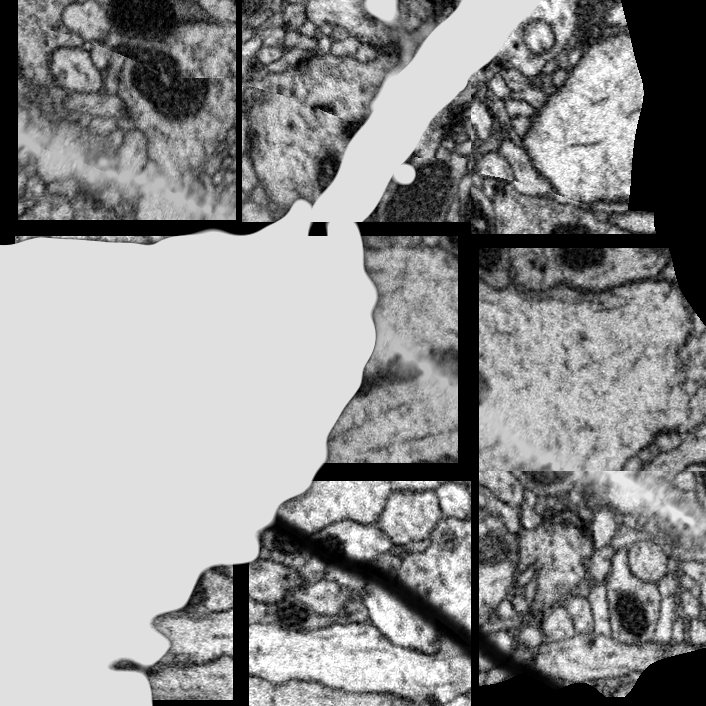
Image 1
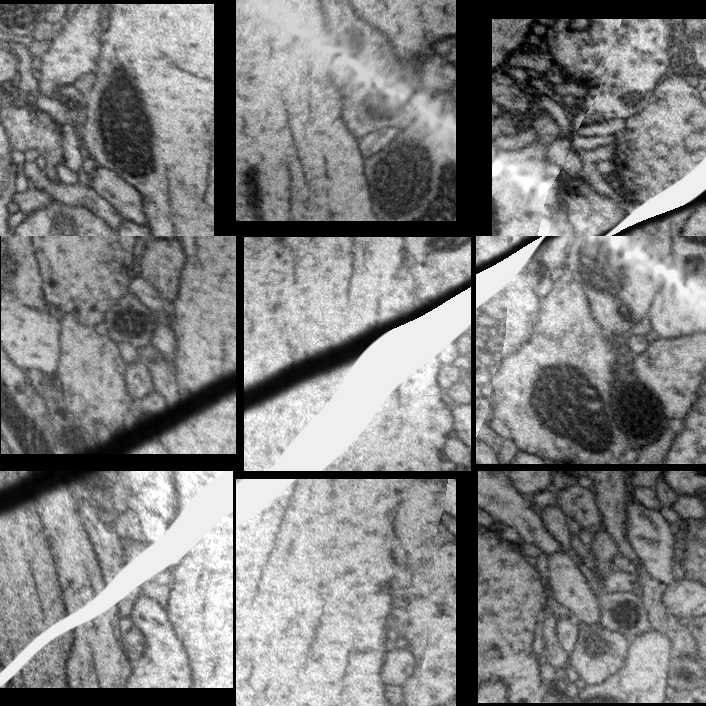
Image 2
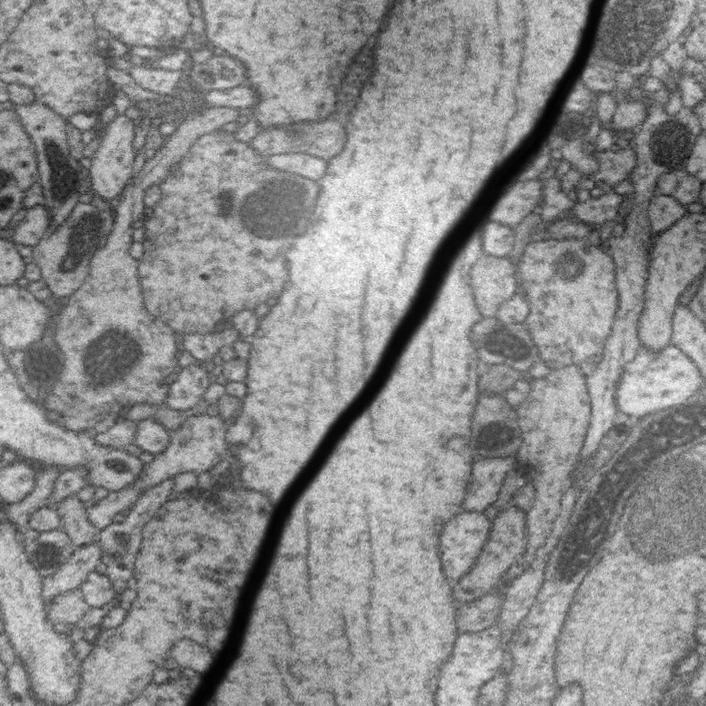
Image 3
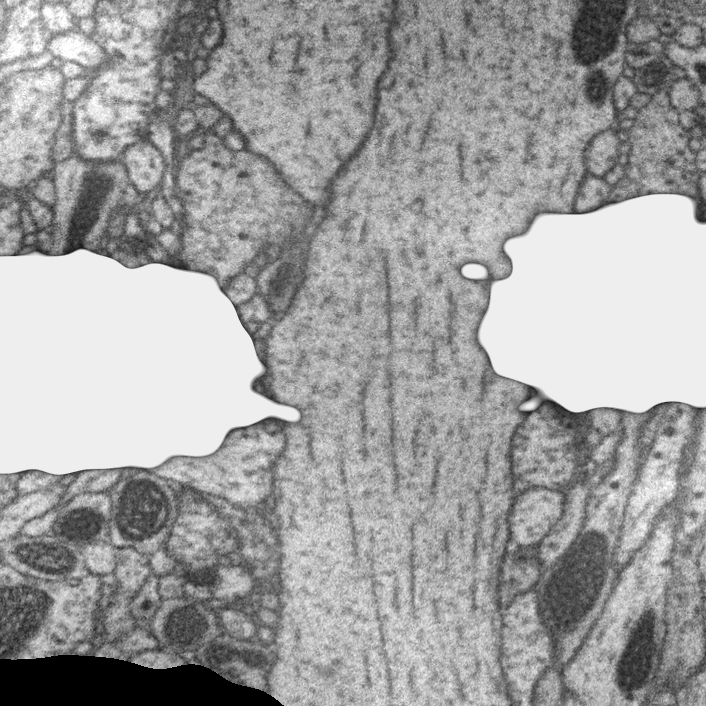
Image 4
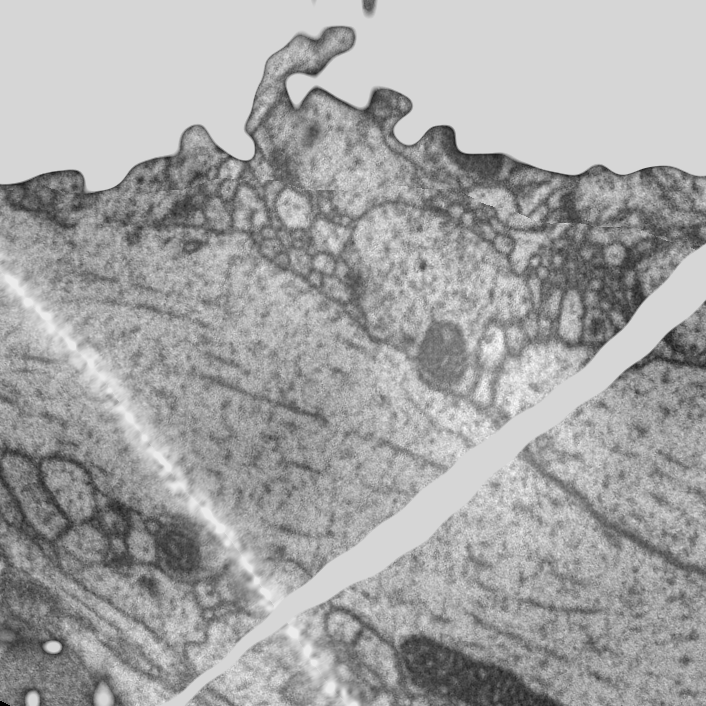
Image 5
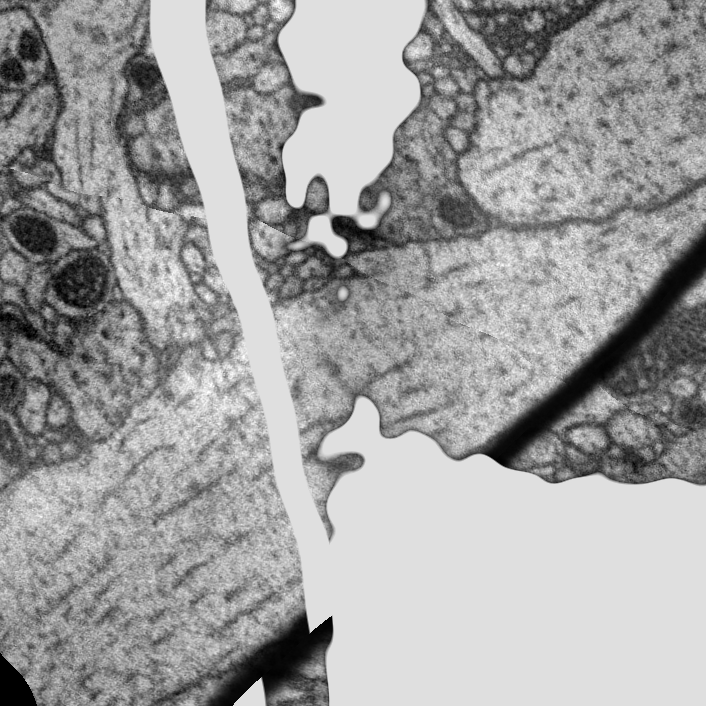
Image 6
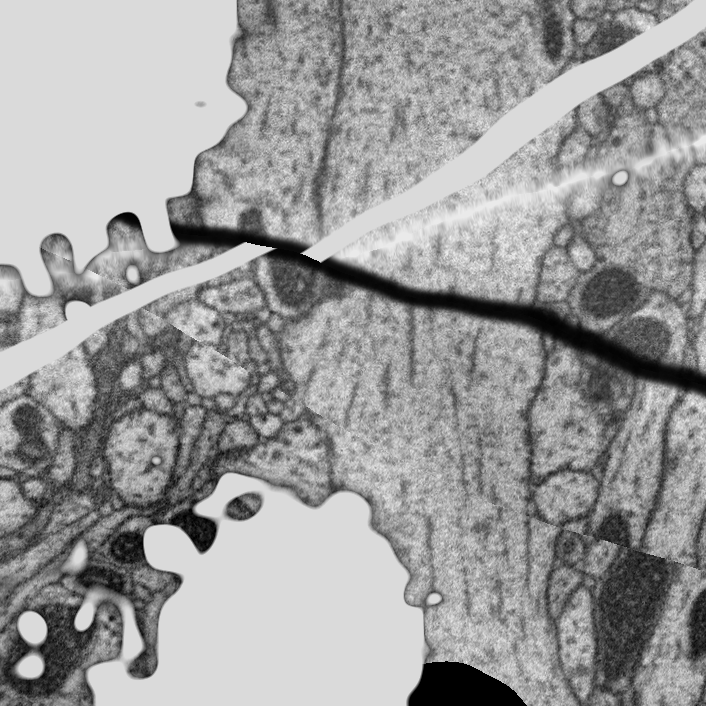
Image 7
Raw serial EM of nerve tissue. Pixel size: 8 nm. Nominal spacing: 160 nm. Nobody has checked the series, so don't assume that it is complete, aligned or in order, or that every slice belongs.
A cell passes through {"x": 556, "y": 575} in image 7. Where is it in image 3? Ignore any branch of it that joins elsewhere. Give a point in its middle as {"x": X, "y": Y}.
{"x": 507, "y": 543}

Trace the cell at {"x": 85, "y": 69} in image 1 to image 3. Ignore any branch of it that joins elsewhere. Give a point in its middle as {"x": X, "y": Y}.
{"x": 12, "y": 482}

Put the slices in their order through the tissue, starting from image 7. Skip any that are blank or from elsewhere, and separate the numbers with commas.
7, 4, 6, 5, 3, 2, 1

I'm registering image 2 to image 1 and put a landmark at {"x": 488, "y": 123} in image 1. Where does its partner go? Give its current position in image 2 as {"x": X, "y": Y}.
{"x": 497, "y": 82}

